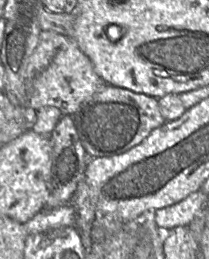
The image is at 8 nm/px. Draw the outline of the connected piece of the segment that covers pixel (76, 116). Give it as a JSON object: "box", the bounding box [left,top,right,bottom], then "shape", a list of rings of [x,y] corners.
{"box":[71,84,166,158],"shape":[[[108,84],[85,100],[71,116],[80,141],[90,158],[124,153],[166,122],[157,98]]]}

